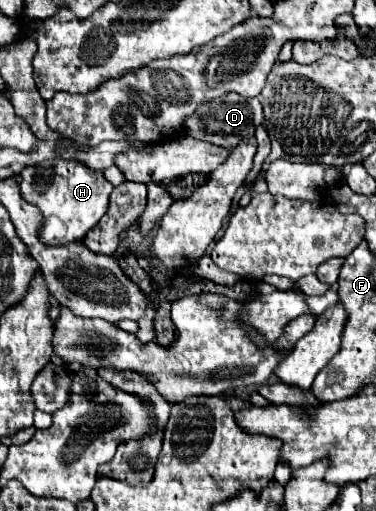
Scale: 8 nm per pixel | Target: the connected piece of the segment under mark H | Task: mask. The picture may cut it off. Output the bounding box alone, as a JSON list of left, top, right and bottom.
[20,139,114,245]

